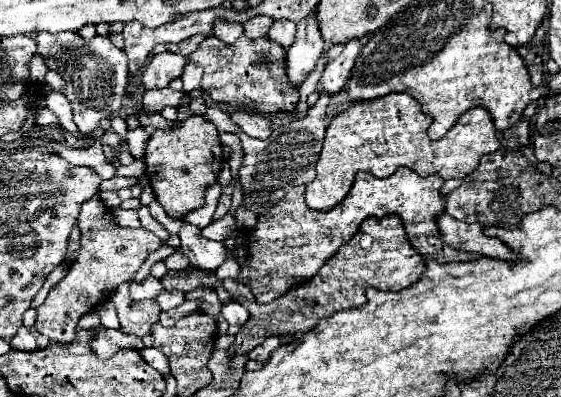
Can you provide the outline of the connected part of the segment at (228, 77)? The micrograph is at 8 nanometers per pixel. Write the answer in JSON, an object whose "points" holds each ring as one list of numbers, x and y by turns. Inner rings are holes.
{"points":[[209,35,195,49,187,61,203,67,203,79,199,89,209,93,209,97,217,103,229,105,251,105,261,113,279,113,279,111,295,111,299,103,299,91,289,85,289,77,285,77,285,49,271,41,269,37,249,39,239,37,233,45,225,45,217,37]]}

